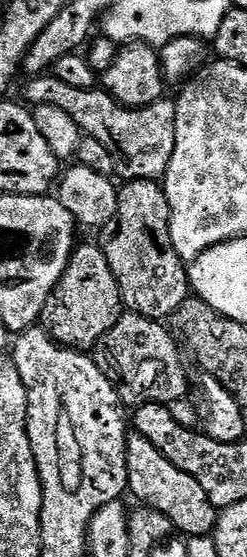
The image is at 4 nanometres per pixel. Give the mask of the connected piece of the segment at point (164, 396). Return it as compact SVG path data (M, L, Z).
M126 312L120 320L116 320L116 328L102 337L97 347L100 365L117 390L123 407L137 408L149 402L170 406L180 401L190 390L186 383L186 366L182 363L183 351L175 335L162 326L165 325L161 321Z

